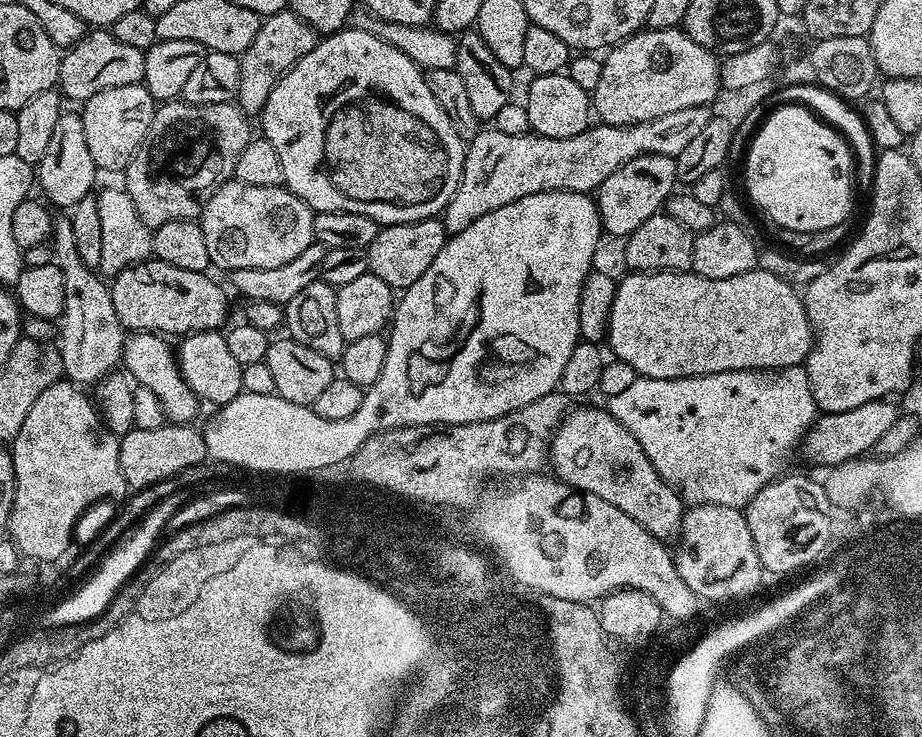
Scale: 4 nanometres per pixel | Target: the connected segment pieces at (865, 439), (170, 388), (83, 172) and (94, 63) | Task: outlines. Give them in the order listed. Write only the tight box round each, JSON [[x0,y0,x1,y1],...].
[[802,399,898,466],[122,332,202,424],[38,111,98,210],[59,31,146,102]]

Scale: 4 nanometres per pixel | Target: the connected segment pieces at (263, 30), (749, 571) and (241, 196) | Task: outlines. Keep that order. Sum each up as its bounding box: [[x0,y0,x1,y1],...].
[[236,10,321,114],[674,504,766,604],[198,178,314,270]]

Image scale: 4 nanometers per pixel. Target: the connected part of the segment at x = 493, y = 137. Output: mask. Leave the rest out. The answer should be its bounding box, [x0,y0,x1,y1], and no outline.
[442,106,714,234]

